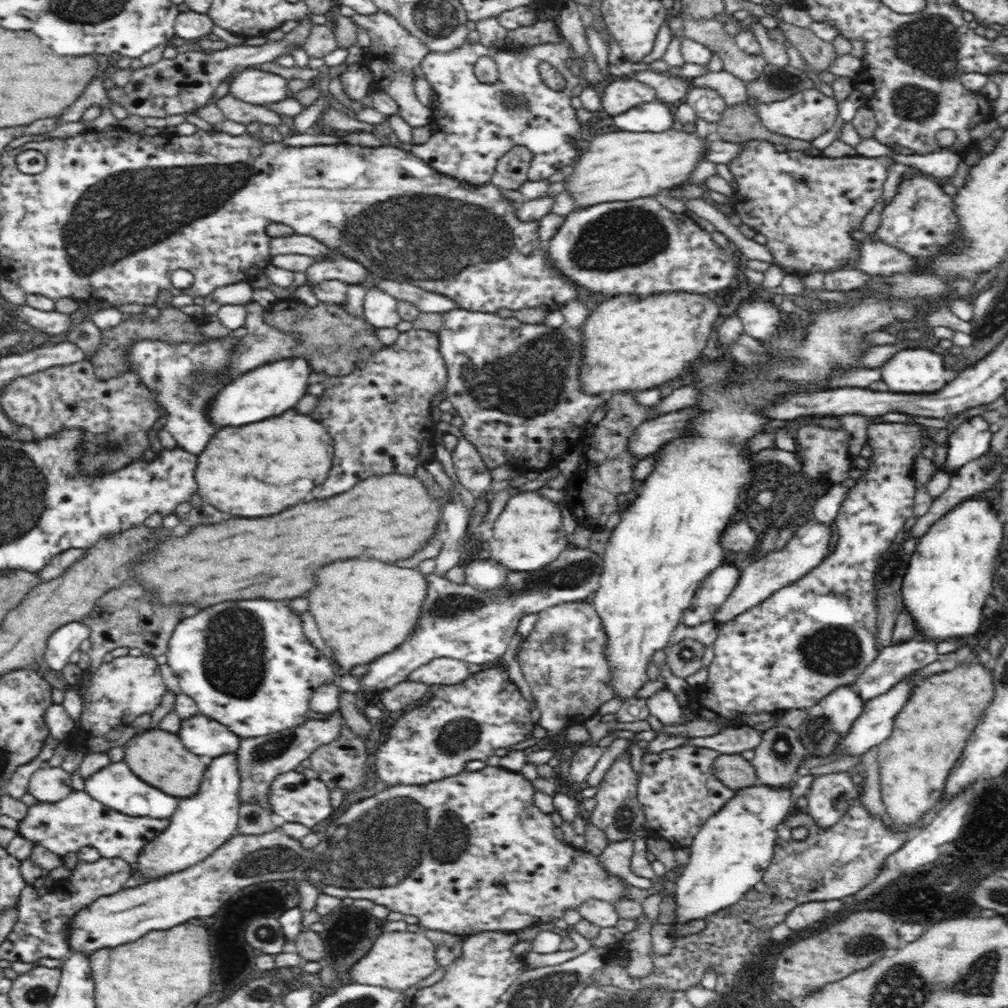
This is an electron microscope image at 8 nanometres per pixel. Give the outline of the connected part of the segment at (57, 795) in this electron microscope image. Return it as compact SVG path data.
M44 766L33 772L28 790L39 802L56 802L72 792L72 777L61 767Z

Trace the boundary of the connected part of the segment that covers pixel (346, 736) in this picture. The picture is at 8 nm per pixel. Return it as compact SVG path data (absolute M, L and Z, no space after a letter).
M347 726L340 730L340 736L336 740L320 745L310 756L311 768L318 772L318 779L330 791L334 790L334 788L340 788L344 794L363 783L364 776L368 771L366 758L368 756L366 755L366 746L363 740Z

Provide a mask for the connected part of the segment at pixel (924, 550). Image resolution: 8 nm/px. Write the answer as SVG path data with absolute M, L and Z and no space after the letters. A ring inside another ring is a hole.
M980 494L966 498L917 540L915 552L911 555L903 576L901 602L913 618L915 627L930 643L972 636L982 624L982 608L988 597L992 596L995 577L992 570L996 567L996 556L999 554L1004 528L991 506Z

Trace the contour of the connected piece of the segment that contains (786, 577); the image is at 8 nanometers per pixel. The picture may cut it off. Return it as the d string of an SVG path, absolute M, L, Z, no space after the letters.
M816 519L795 529L793 537L784 548L748 565L741 572L736 588L728 596L727 601L720 606L719 612L715 614L715 622L721 624L732 620L736 615L750 610L764 599L769 598L776 590L790 586L791 582L808 574L809 570L816 568L826 558L827 550L830 550L830 540L832 540L831 526L826 526Z

